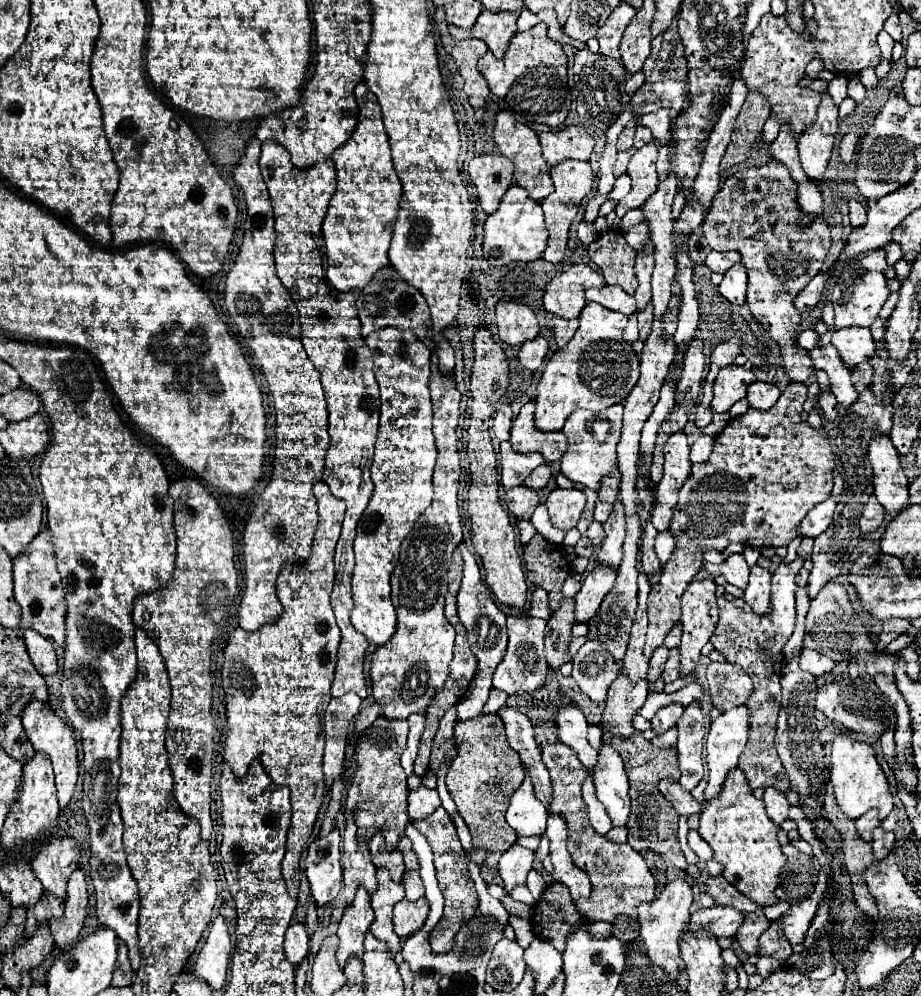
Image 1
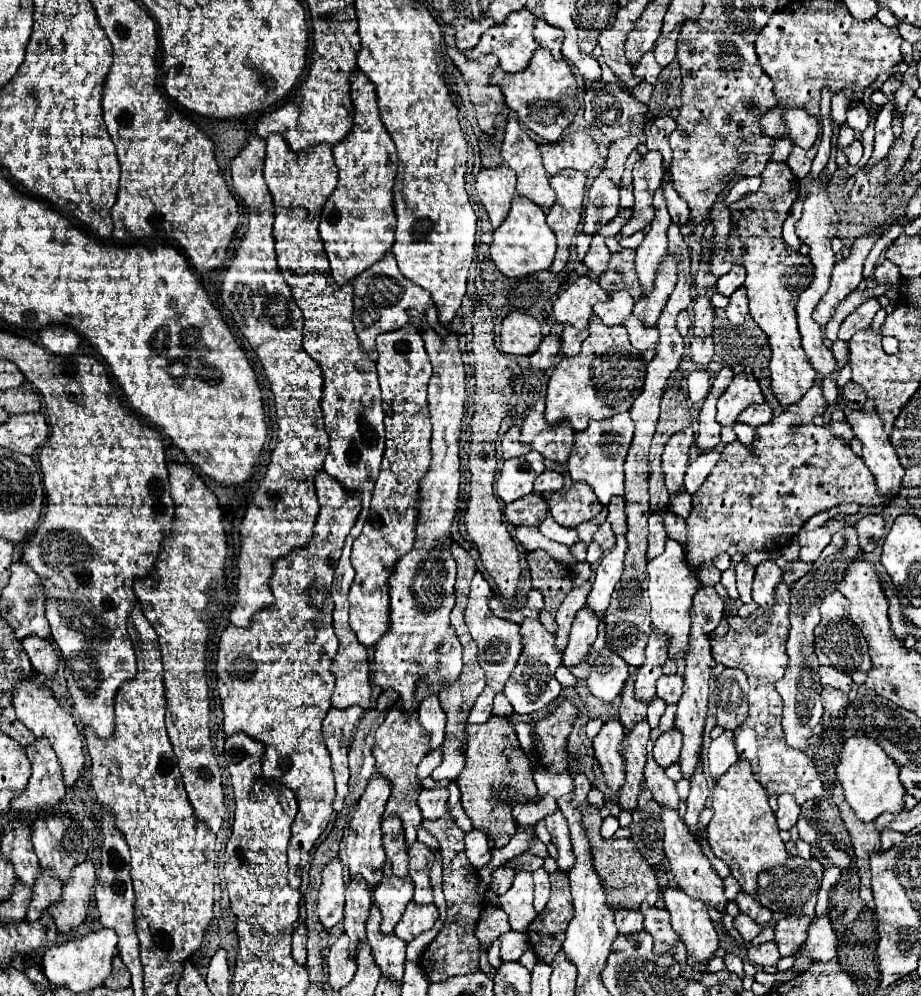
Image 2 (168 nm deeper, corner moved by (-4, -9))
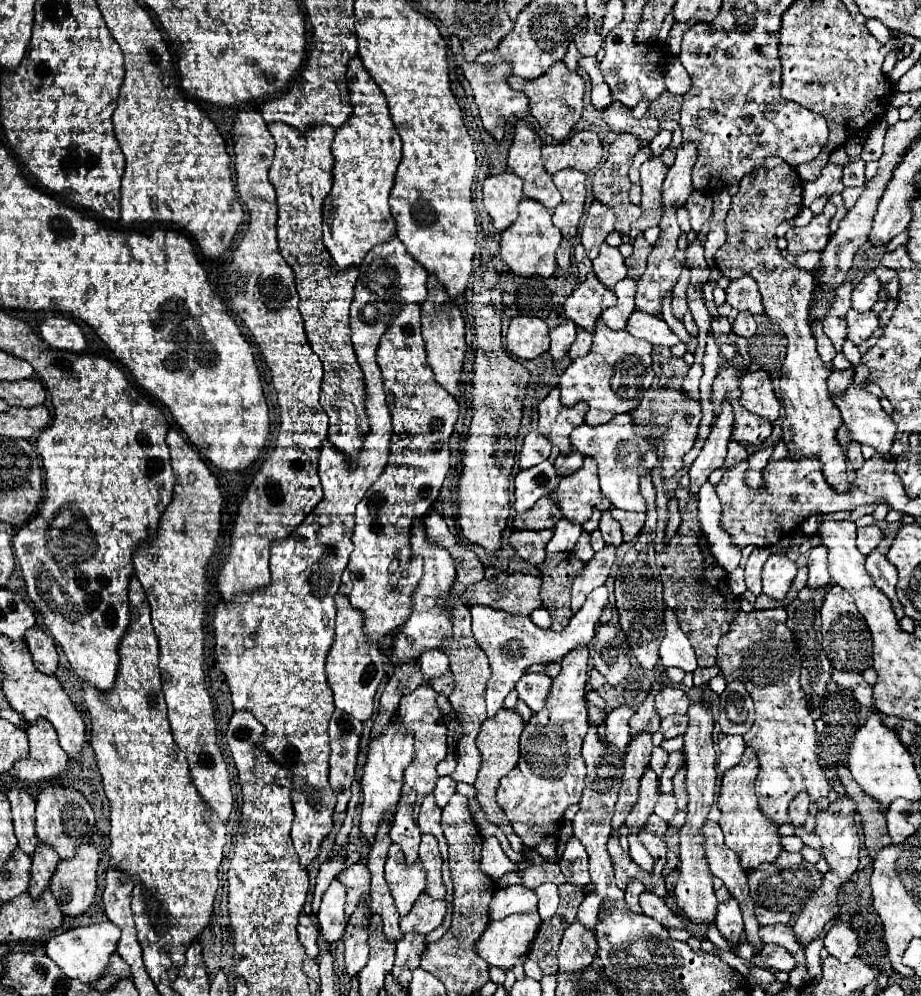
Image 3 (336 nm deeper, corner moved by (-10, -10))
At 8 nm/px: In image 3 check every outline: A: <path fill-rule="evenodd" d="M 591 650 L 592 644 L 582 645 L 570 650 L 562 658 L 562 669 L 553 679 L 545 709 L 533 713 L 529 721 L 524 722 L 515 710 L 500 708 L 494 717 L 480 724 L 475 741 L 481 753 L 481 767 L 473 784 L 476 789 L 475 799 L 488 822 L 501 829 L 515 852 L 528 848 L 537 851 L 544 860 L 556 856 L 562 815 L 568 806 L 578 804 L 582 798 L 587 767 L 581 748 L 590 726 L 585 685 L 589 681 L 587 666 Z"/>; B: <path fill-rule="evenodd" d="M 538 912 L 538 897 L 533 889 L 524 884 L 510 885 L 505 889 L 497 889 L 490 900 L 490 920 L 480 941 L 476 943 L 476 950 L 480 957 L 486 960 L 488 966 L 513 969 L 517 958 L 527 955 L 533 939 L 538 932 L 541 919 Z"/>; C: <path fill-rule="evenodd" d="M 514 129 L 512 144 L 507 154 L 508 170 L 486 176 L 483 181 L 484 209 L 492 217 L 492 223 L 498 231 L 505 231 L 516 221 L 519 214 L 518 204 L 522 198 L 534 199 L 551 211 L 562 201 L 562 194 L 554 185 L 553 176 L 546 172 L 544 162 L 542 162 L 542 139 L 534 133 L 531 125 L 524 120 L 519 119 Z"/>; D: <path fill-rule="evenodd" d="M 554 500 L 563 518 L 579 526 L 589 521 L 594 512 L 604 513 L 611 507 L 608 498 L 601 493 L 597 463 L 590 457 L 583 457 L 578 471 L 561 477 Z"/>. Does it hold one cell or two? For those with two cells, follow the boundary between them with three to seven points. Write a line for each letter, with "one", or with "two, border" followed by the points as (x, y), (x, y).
A: two, border (525, 722), (518, 741), (519, 758), (511, 771), (499, 781), (495, 799), (526, 848)
B: two, border (536, 912), (510, 914), (503, 918), (491, 920)
C: two, border (508, 169), (522, 182), (523, 197)
D: one

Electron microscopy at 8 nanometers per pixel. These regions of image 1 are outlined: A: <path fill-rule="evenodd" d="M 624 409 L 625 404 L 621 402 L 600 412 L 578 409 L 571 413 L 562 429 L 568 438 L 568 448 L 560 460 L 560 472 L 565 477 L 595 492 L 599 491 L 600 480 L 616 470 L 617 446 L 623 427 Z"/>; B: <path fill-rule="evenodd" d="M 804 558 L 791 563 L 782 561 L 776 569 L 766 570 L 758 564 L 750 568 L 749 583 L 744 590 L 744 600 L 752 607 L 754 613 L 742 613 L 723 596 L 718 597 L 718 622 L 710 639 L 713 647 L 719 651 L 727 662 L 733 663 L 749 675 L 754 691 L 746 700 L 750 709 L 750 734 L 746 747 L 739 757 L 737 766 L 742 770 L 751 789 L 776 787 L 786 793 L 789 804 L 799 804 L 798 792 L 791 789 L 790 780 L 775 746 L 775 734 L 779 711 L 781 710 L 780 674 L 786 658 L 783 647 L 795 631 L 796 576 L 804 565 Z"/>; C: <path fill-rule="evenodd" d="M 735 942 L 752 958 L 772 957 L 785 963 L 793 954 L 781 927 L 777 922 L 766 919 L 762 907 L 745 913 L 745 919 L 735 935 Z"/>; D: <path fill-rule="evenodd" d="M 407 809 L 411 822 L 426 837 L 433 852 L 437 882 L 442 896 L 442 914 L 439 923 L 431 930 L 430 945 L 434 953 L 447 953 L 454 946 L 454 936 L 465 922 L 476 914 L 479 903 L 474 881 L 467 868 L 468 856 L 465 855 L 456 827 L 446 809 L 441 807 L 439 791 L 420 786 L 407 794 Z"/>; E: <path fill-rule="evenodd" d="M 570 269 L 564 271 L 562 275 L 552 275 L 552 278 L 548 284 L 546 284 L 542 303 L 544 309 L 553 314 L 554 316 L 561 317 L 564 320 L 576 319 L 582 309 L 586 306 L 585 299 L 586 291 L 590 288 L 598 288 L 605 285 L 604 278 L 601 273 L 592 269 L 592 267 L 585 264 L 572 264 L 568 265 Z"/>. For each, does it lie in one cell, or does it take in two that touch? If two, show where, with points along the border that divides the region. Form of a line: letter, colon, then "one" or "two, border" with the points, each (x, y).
A: one
B: two, border (772, 570), (770, 580), (772, 603), (770, 611), (762, 615), (753, 613)
C: two, border (771, 922), (758, 936), (756, 956)
D: two, border (440, 807), (438, 806), (429, 815), (413, 822)
E: one

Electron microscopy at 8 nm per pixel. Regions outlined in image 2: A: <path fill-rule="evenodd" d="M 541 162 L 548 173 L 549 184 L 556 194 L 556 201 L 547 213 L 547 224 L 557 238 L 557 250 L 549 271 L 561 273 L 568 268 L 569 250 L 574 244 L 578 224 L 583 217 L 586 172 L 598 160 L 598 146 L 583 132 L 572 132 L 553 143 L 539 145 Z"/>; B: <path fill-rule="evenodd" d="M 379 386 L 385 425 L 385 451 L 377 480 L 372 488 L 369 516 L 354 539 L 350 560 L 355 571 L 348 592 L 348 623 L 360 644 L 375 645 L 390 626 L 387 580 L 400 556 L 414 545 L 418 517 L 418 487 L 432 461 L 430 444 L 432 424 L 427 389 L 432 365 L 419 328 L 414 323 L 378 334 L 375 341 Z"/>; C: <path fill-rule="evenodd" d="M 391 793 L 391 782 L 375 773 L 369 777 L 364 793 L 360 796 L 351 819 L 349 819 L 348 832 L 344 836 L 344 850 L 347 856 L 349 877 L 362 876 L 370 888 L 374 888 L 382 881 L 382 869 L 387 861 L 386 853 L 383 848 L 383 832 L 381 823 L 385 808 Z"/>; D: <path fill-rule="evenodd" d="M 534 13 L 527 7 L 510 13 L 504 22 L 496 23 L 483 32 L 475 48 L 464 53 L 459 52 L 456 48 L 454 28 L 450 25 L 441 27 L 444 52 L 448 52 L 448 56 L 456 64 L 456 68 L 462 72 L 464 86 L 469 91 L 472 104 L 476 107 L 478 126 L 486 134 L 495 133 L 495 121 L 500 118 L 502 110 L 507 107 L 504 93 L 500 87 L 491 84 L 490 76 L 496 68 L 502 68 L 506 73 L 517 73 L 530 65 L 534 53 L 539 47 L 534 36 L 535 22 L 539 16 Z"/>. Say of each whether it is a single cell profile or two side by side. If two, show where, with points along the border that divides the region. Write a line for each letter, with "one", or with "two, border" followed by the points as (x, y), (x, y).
A: two, border (585, 173), (577, 169), (565, 168), (549, 177)
B: one
C: one
D: two, border (462, 53), (472, 59), (483, 53), (492, 53), (498, 59), (499, 67)

